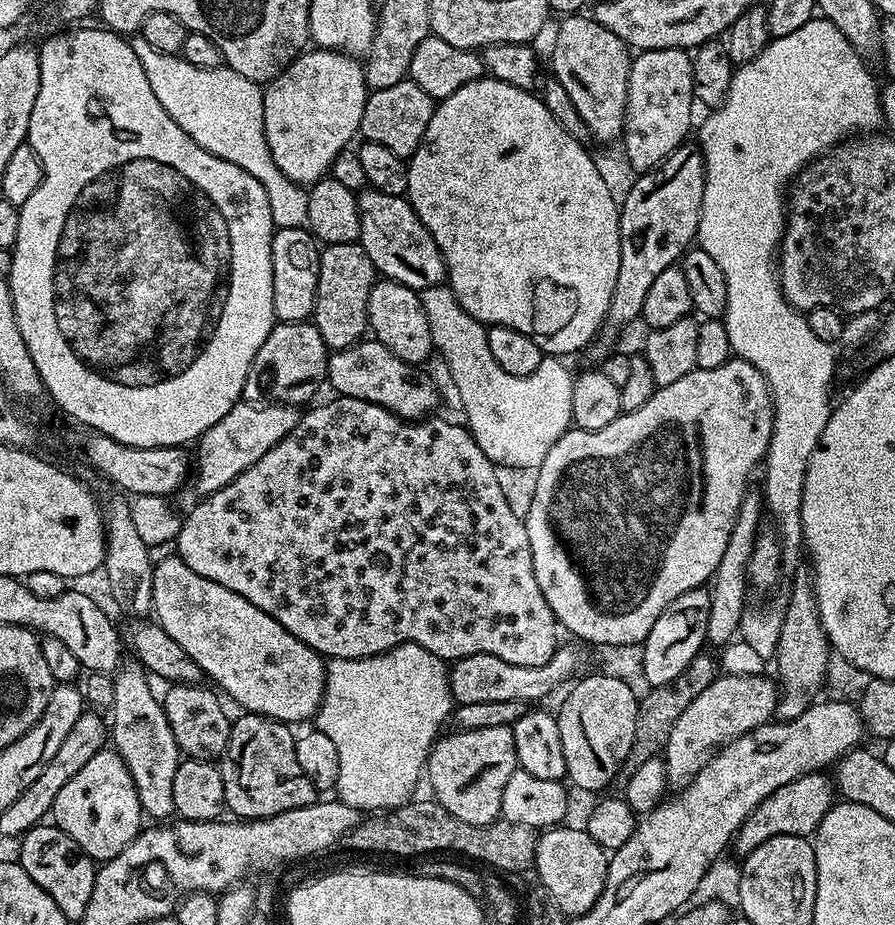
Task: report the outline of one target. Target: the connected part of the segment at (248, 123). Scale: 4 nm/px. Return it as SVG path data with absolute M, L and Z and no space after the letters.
M147 51L144 56L146 82L154 90L154 98L162 102L166 114L182 126L202 150L234 162L250 178L262 182L266 198L270 198L270 214L276 228L308 228L308 193L301 185L293 184L286 174L272 161L270 146L266 146L264 133L264 93L261 85L250 78L242 78L233 68L199 68L190 66L184 57L162 55L160 52Z

